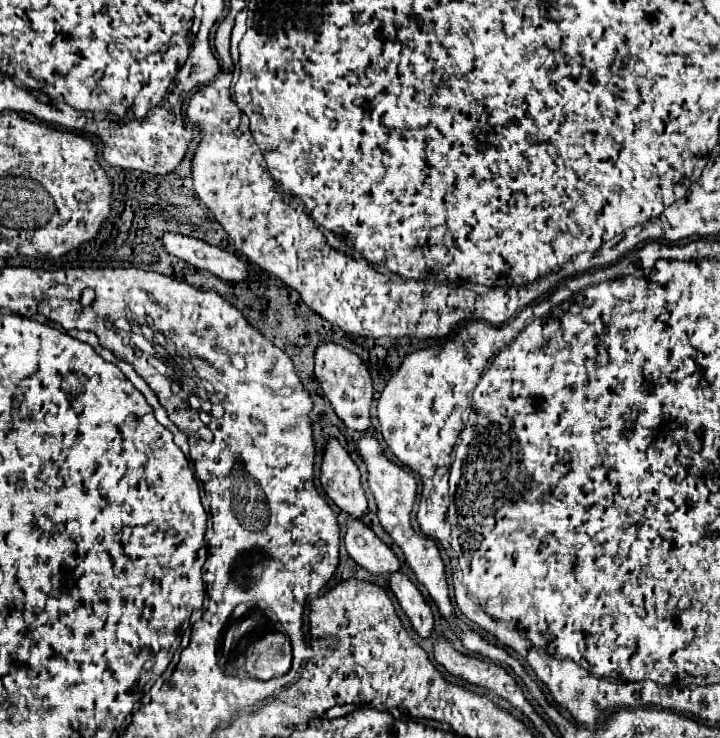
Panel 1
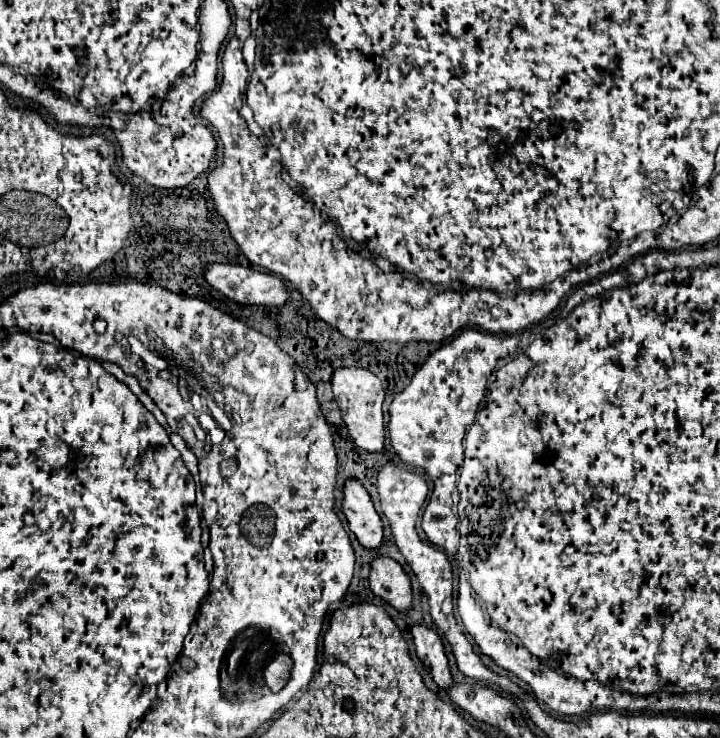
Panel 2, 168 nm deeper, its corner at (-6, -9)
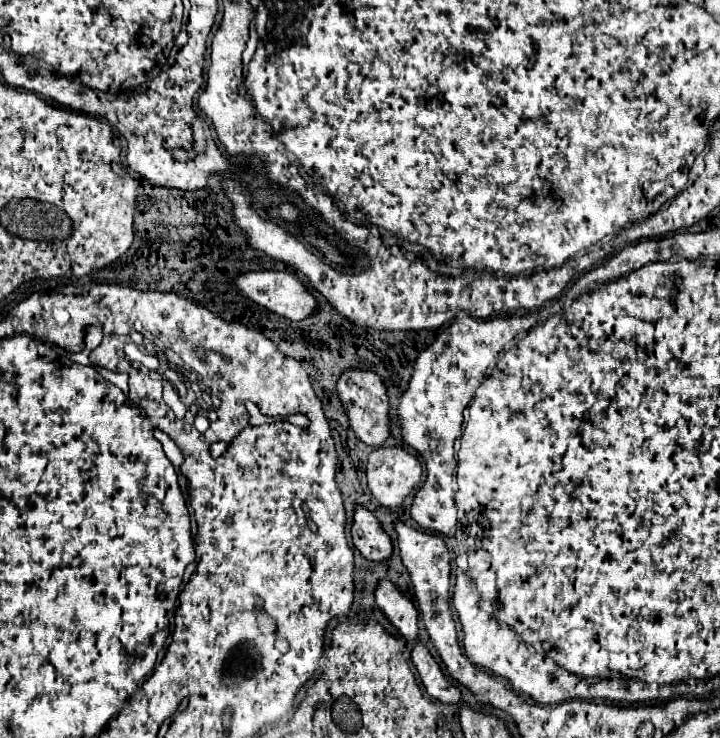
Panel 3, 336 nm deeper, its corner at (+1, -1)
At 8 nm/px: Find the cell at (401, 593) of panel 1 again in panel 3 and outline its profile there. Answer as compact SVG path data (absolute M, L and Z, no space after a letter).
M417 643L415 645L415 649L411 653L411 659L413 659L415 667L417 667L417 673L421 677L421 683L425 685L427 693L433 699L437 699L437 701L441 701L445 705L457 705L461 701L459 689L453 687L445 679L443 671L439 669L439 665L435 663L435 659L431 657L431 653L427 651L427 647L423 643Z

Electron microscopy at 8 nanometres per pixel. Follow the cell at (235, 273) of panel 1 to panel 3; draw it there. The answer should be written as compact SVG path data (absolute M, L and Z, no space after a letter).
M251 271L251 273L239 275L235 285L245 297L255 301L257 305L261 305L277 315L283 315L291 321L303 321L317 311L315 297L305 289L305 285L295 275L285 273L285 271Z

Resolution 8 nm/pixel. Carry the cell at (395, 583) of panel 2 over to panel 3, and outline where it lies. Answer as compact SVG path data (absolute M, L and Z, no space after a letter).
M381 581L375 591L377 607L385 613L385 617L391 621L391 625L397 627L397 631L407 639L417 639L417 609L413 607L411 599L405 597L391 581Z

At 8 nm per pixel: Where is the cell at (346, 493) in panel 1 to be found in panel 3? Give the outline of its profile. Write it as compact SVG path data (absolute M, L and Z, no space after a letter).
M363 507L355 509L355 523L351 527L353 545L369 561L389 561L393 555L393 543L389 535L381 529L375 515Z

